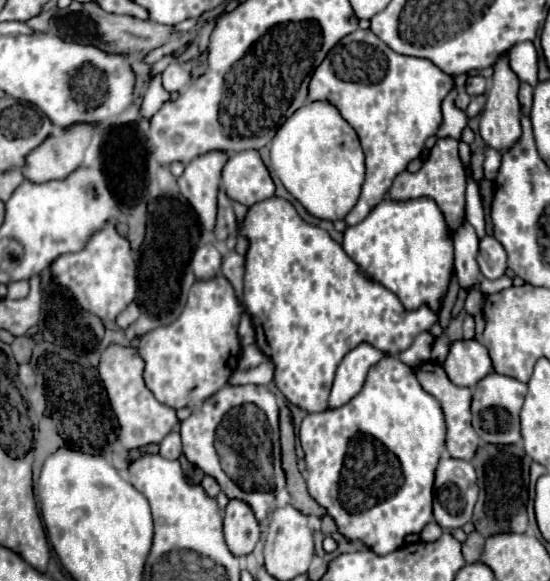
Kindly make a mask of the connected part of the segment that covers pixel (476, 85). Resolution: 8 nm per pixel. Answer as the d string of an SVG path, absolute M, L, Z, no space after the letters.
M471 76L467 78L467 92L469 96L477 96L477 94L483 94L487 90L487 80L483 76Z

